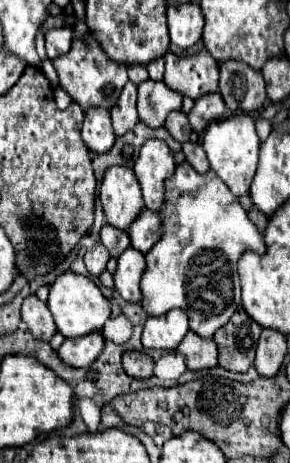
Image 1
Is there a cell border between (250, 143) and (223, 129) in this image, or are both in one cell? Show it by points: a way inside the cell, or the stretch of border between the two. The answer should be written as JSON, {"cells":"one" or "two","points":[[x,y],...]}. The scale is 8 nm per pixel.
{"cells":"one","points":[[235,137]]}

